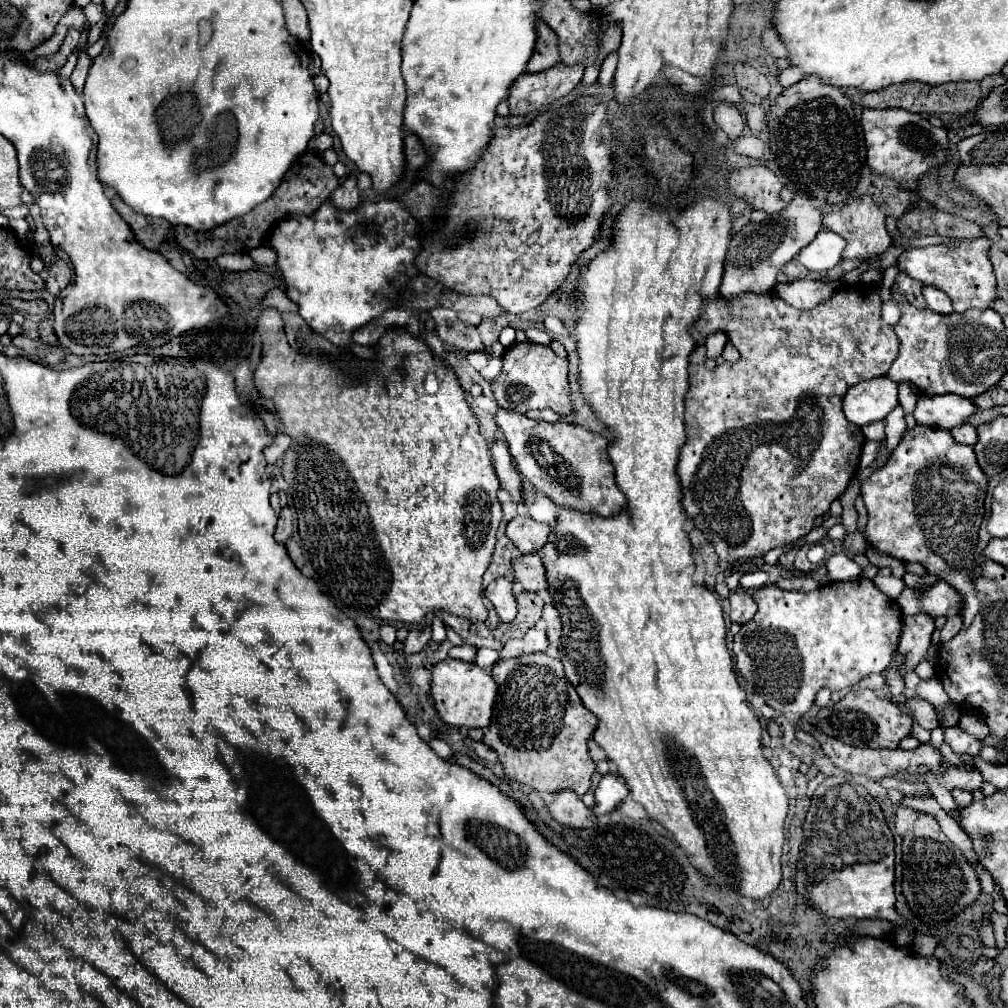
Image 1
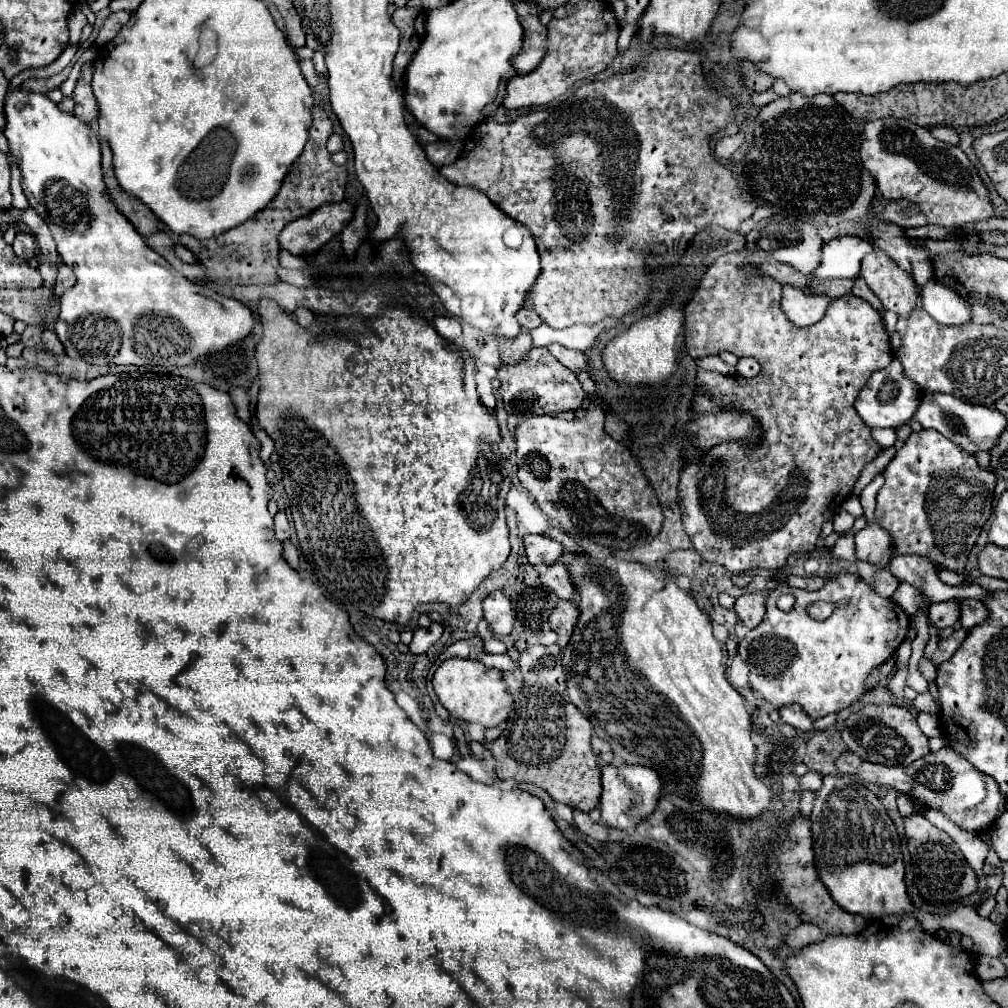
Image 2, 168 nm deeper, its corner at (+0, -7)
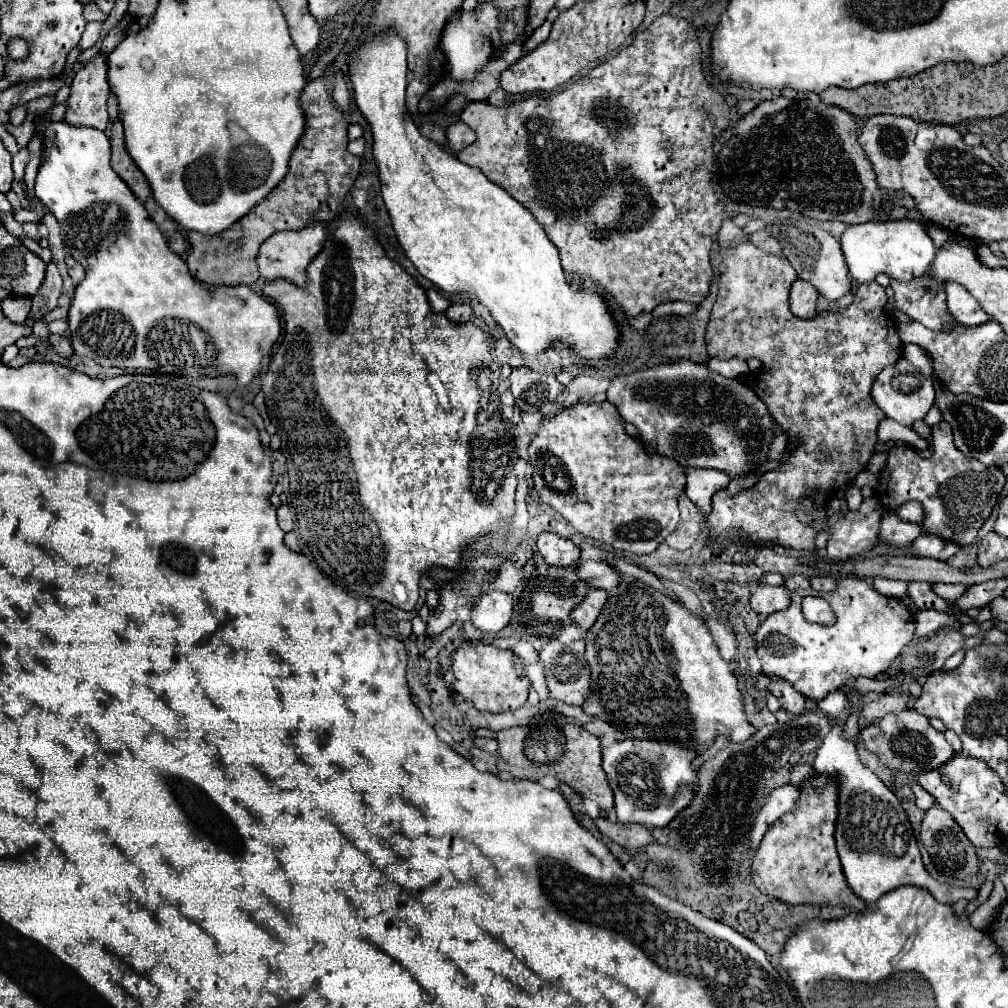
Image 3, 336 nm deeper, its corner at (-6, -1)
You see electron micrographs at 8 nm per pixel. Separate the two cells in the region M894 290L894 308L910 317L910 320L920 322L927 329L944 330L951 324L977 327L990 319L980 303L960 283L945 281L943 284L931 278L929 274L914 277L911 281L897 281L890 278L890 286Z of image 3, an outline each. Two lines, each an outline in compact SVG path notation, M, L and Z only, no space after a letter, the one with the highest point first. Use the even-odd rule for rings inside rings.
M928 273L907 282L890 278L889 287L894 290L894 308L902 311L910 320L933 330L944 330L955 324L945 304L943 284Z
M945 281L945 304L955 323L965 327L977 327L990 319L980 303L960 283Z

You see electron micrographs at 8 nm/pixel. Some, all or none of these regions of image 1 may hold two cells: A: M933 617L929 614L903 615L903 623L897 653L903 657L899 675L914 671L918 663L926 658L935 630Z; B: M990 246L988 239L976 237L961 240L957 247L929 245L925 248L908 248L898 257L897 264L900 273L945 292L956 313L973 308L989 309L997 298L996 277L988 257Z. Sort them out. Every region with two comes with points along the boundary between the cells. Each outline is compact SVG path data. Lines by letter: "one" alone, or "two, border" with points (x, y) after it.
A: one
B: one

